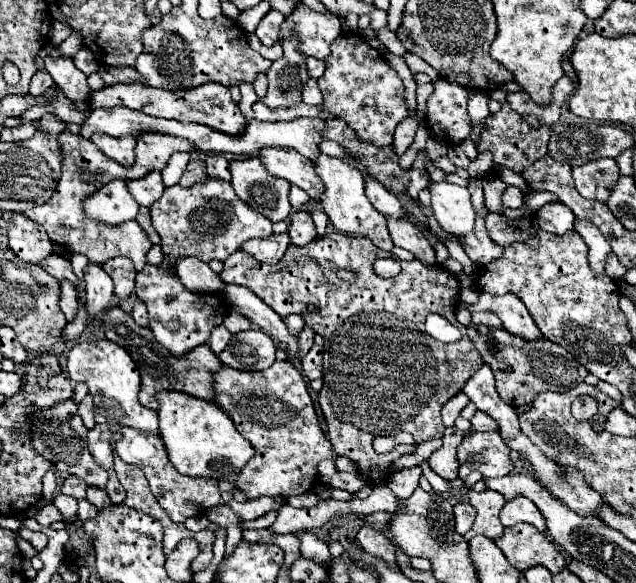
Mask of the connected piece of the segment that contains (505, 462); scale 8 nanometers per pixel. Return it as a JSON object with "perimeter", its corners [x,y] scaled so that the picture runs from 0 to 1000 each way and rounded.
{"perimeter":[[[747,739],[731,746],[719,767],[719,787],[725,822],[731,822],[741,808],[753,808],[759,818],[791,818],[807,804],[800,767],[778,739]]]}

